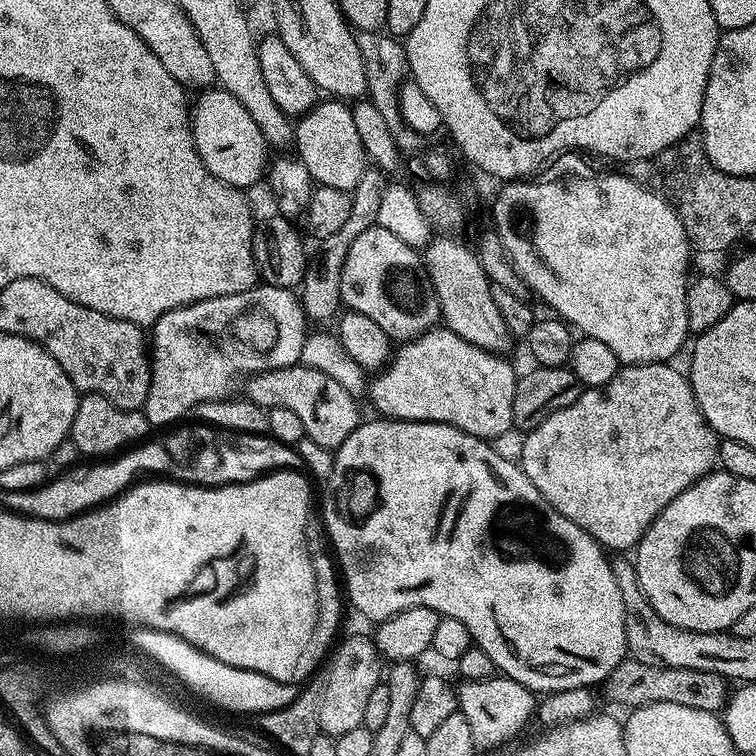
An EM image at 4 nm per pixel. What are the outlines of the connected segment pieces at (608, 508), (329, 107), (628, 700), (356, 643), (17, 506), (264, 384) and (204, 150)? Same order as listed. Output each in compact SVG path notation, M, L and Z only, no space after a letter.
M671 363L629 364L601 388L584 388L566 410L550 414L542 426L523 437L518 463L534 482L538 494L574 526L586 530L605 550L635 549L646 530L686 490L717 467L721 441L706 422L694 398L692 384L683 371Z
M328 98L317 103L307 115L295 121L295 155L310 170L313 181L319 187L334 186L352 194L362 179L366 167L366 157L358 130L354 126L354 114L351 107L339 98Z
M625 658L604 681L602 691L614 703L625 704L628 710L658 702L674 702L678 706L694 706L694 710L719 713L730 699L728 687L730 684L725 677L706 670L686 670Z
M344 636L335 645L326 664L328 677L326 690L322 694L322 710L320 711L320 731L323 735L335 738L361 727L366 702L370 699L374 686L382 682L380 664L382 665L382 657L376 648L375 639Z
M141 443L107 462L89 463L92 464L89 468L73 467L60 474L57 480L56 477L49 479L47 484L41 484L39 488L33 488L31 492L5 492L2 496L3 507L25 516L34 516L37 520L71 520L73 516L98 508L101 504L107 504L109 500L119 496L139 477L136 476L139 472L164 474L167 473L164 471L168 467L173 467L173 460L163 443L148 443Z
M302 363L289 368L275 368L249 375L247 399L253 400L263 408L286 406L298 418L302 418L305 437L318 448L335 450L350 438L350 434L362 423L358 400L352 397L320 369L305 367Z
M219 86L201 91L199 96L200 101L197 104L195 101L191 113L192 137L206 170L210 170L214 178L222 178L222 182L241 190L249 190L259 180L261 183L270 164L270 149L254 118L250 118L250 114L242 106L242 102L234 98L234 94L225 92Z

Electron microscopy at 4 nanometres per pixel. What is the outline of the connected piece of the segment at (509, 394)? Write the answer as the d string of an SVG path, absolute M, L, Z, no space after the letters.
M437 326L417 340L407 341L395 349L390 363L371 381L370 397L377 413L398 420L430 420L434 424L453 424L458 430L469 432L472 436L493 438L513 431L514 386L517 369L507 364L503 355L487 352Z

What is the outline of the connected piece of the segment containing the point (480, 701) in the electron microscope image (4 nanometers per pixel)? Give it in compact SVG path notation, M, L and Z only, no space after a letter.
M497 674L490 680L470 680L458 688L458 708L466 714L477 749L500 748L512 740L528 724L538 708L538 700L529 688L514 682L509 676Z

